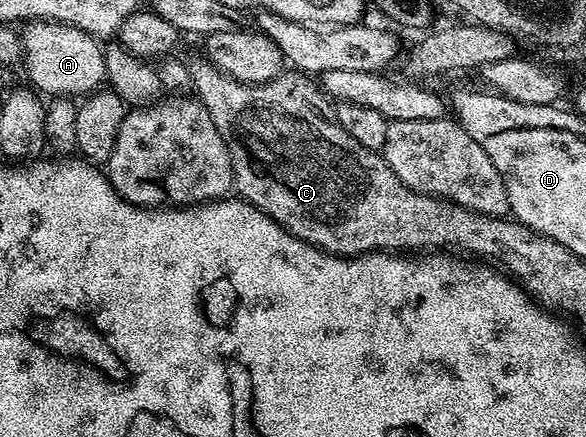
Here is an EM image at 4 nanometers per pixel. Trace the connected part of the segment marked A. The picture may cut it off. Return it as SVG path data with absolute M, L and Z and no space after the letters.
M38 19L27 25L30 26L20 33L22 60L30 76L29 84L39 94L78 99L95 92L101 86L98 84L106 81L103 46L89 33L59 21Z

